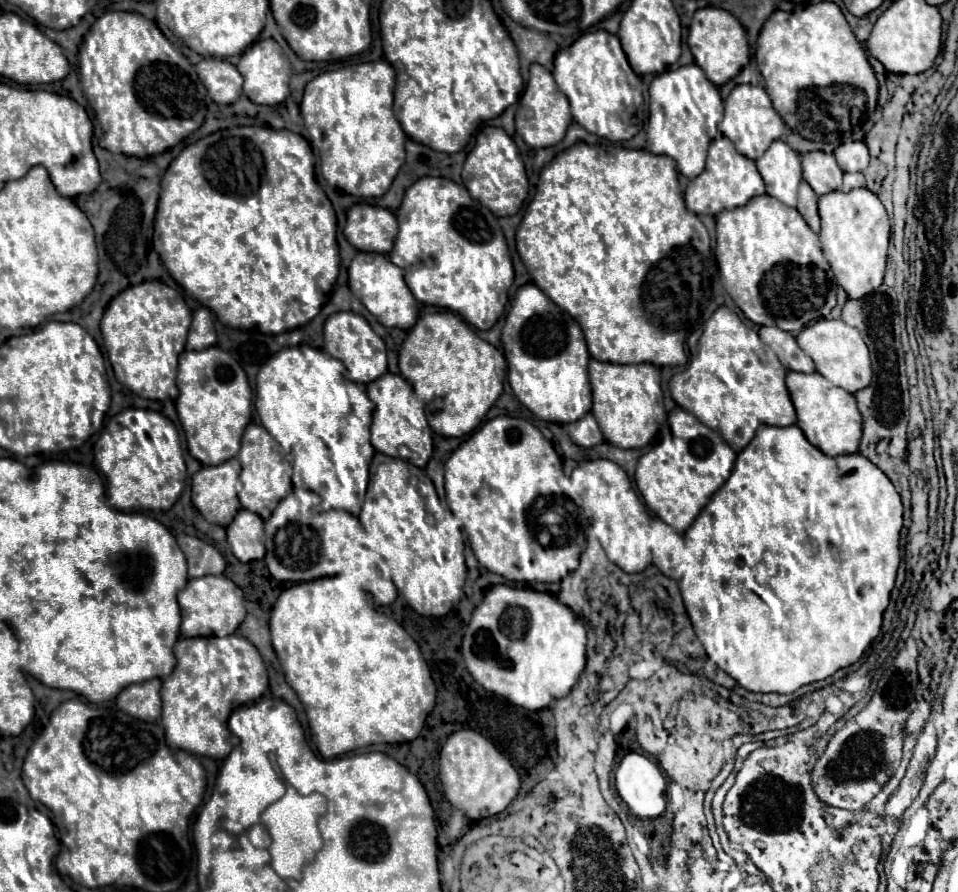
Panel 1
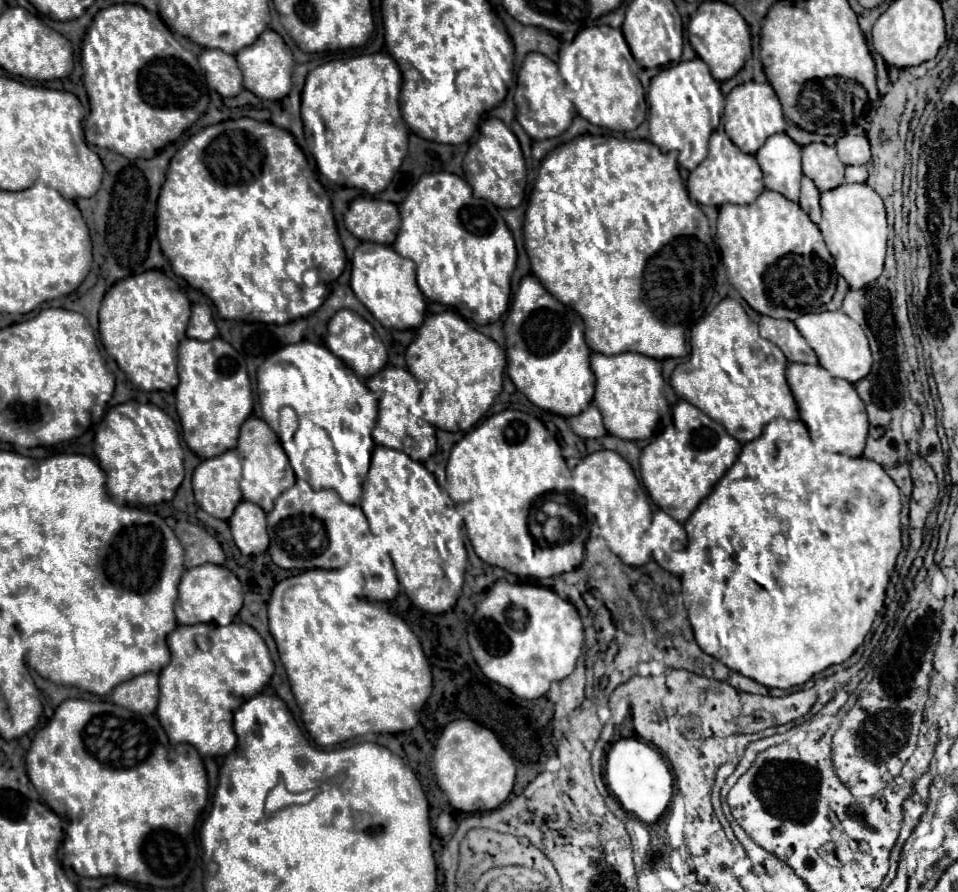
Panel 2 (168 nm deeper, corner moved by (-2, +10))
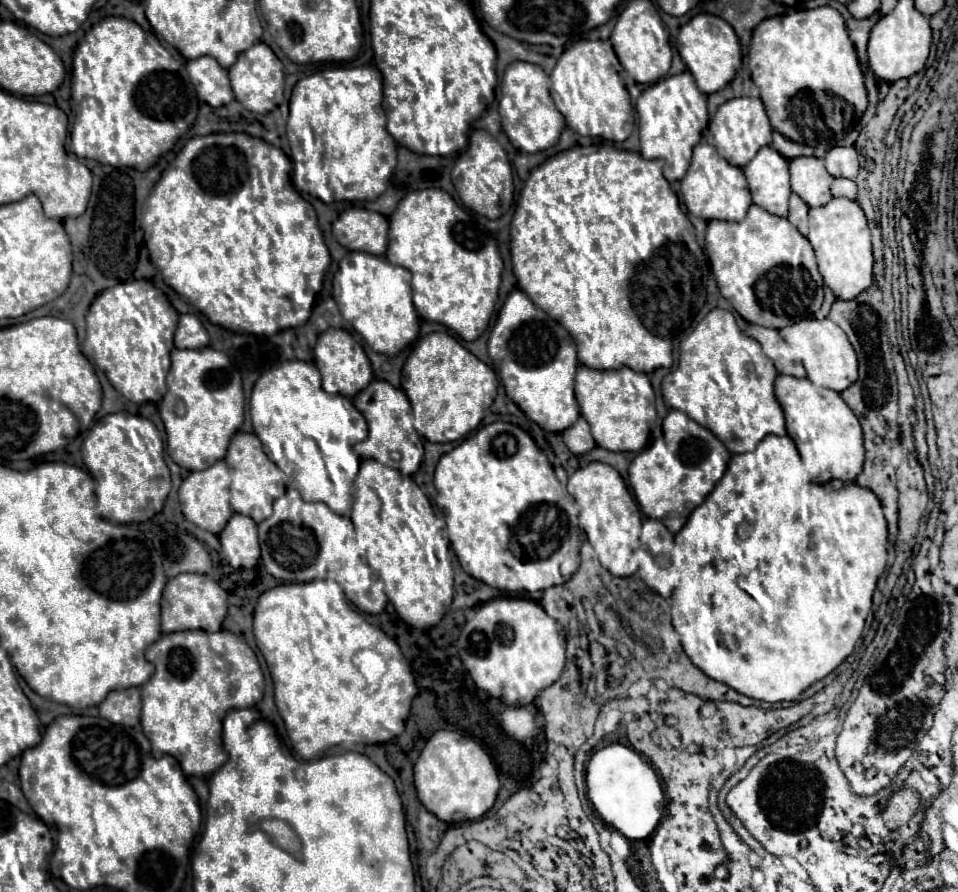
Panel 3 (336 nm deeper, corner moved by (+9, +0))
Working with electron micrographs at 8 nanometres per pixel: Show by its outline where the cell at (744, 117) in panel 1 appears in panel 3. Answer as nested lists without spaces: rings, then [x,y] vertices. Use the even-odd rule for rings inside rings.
[[[732,98],[724,102],[722,106],[718,106],[708,130],[712,134],[712,144],[718,154],[738,168],[746,166],[762,146],[768,146],[772,142],[772,126],[760,98]]]

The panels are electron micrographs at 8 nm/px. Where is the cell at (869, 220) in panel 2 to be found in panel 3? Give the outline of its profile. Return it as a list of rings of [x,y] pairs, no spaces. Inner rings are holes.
[[[832,198],[820,208],[810,208],[808,240],[816,252],[824,284],[832,288],[836,298],[852,300],[872,284],[872,236],[868,218],[858,202],[848,198]]]

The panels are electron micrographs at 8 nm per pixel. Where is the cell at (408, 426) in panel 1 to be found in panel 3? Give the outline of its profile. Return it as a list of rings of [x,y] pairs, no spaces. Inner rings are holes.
[[[372,380],[360,394],[356,394],[352,398],[352,402],[364,414],[364,418],[368,422],[368,438],[354,446],[358,456],[372,458],[380,464],[388,464],[406,476],[414,474],[422,464],[424,446],[422,446],[422,438],[416,434],[416,430],[412,426],[412,416],[410,416],[412,408],[410,408],[406,394],[398,388],[394,388],[386,380]],[[390,452],[400,452],[402,458],[396,462],[390,458]]]

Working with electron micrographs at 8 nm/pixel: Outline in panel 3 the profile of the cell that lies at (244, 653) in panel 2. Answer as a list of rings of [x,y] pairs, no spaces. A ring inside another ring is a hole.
[[[186,630],[162,634],[146,650],[146,658],[154,664],[152,678],[140,688],[142,692],[142,732],[150,740],[154,750],[174,756],[186,776],[210,776],[216,768],[220,768],[228,754],[224,754],[222,744],[222,720],[226,712],[236,708],[254,708],[264,692],[264,676],[256,654],[252,648],[236,634],[228,630],[220,630],[216,634],[208,634],[204,630]]]

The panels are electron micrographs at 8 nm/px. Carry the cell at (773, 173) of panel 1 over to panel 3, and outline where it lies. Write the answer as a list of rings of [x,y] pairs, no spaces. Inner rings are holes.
[[[764,146],[742,170],[748,178],[754,204],[784,218],[788,214],[788,196],[792,192],[788,160],[782,154],[776,154],[772,146]]]

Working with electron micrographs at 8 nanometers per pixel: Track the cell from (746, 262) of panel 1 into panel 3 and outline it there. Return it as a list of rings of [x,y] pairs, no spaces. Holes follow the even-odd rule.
[[[752,204],[742,222],[710,220],[706,230],[706,254],[710,258],[712,274],[720,288],[720,294],[732,304],[732,308],[748,322],[764,328],[786,328],[804,318],[812,318],[820,310],[824,292],[822,276],[818,272],[816,256],[810,242],[792,226],[786,218],[768,214],[764,208]]]

